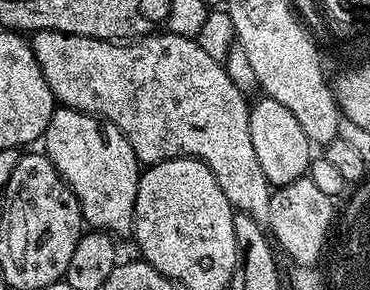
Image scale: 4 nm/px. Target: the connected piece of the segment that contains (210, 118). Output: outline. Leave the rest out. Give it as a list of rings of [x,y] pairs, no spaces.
[[[40,31],[33,34],[29,42],[34,49],[36,63],[40,63],[40,71],[44,71],[44,79],[59,106],[90,113],[115,125],[128,139],[143,166],[149,167],[173,157],[194,157],[197,161],[203,161],[212,175],[216,175],[220,191],[228,195],[228,203],[237,212],[252,215],[252,219],[263,223],[269,222],[272,186],[260,168],[252,147],[247,94],[232,83],[226,74],[225,64],[208,55],[195,38],[161,32],[119,43],[84,35]]]

